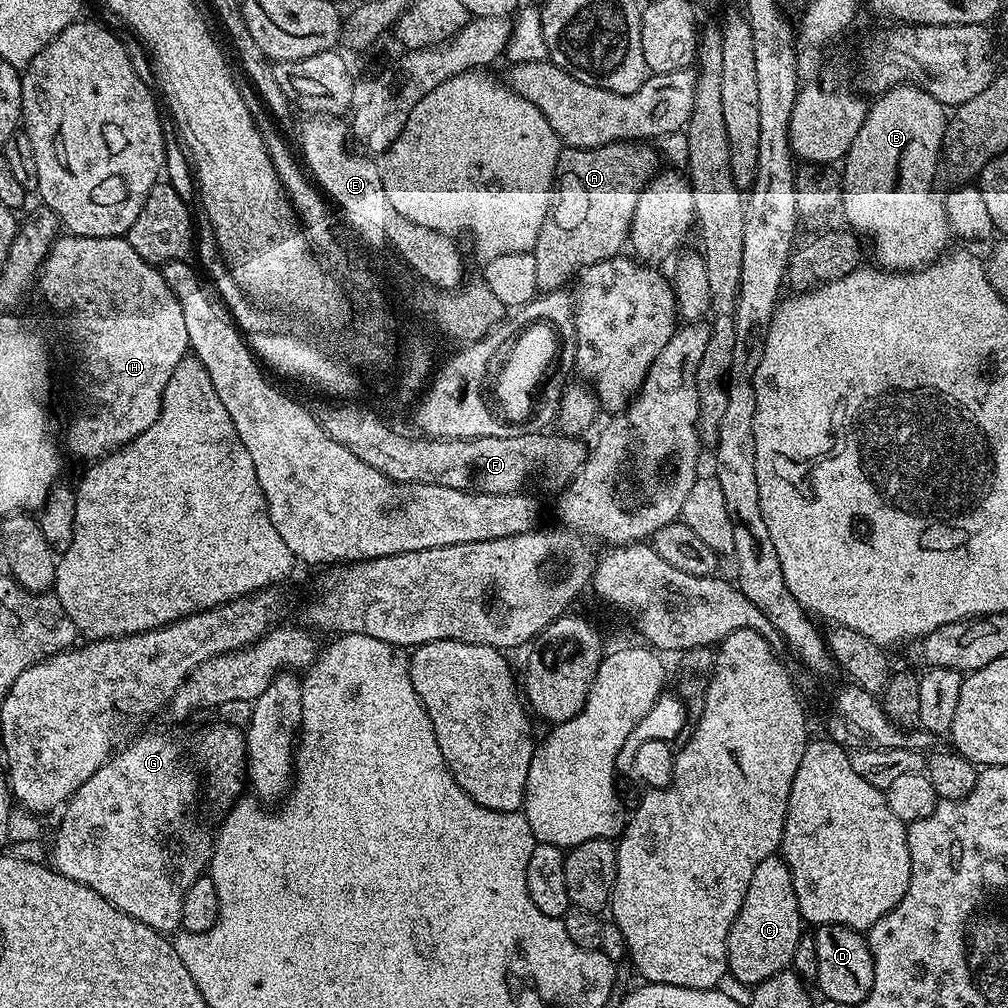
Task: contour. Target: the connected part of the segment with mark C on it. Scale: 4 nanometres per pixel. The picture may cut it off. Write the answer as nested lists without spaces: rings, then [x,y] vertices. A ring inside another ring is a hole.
[[[779,855],[767,856],[765,860],[758,862],[754,869],[750,886],[746,890],[746,898],[734,918],[734,926],[730,926],[728,931],[728,971],[731,979],[736,979],[740,984],[755,986],[785,971],[792,963],[794,950],[802,935],[800,924],[802,925],[802,917],[788,864]]]

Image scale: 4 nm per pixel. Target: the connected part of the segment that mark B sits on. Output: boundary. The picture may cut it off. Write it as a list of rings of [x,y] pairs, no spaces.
[[[897,84],[888,89],[887,92],[877,95],[876,101],[871,101],[866,118],[862,122],[862,130],[858,130],[854,142],[850,142],[850,150],[844,156],[842,161],[843,175],[843,192],[844,207],[842,211],[843,218],[848,219],[847,227],[851,231],[866,238],[868,235],[872,239],[872,248],[870,244],[870,252],[876,255],[875,263],[881,269],[890,272],[915,272],[918,268],[925,268],[928,264],[933,264],[939,260],[941,256],[949,251],[948,243],[954,240],[952,235],[952,227],[948,221],[946,214],[946,206],[944,205],[945,193],[943,191],[936,192],[936,171],[939,173],[942,168],[942,153],[944,151],[944,135],[948,129],[949,113],[946,111],[945,105],[938,103],[930,94],[926,94],[926,90],[922,90],[919,84]]]

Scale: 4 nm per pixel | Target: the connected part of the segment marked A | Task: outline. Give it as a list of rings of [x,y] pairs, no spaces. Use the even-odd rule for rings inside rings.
[[[621,142],[601,148],[568,148],[561,151],[560,161],[556,163],[552,205],[548,207],[540,237],[532,251],[536,262],[537,286],[541,293],[563,289],[564,283],[568,279],[571,281],[583,268],[603,260],[611,260],[613,256],[625,251],[640,192],[657,171],[657,153],[648,147],[644,142]]]

